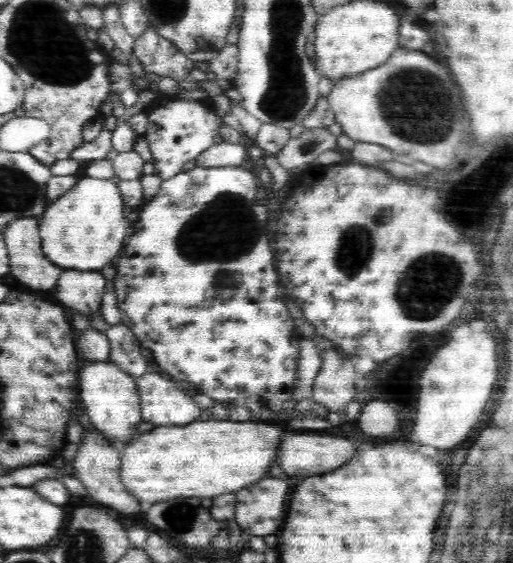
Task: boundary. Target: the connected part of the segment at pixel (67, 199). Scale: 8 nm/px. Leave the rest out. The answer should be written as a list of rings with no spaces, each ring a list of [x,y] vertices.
[[[85,176],[53,204],[39,219],[42,251],[63,270],[99,270],[114,264],[124,249],[128,221],[123,213],[124,200],[120,188],[109,179]]]

